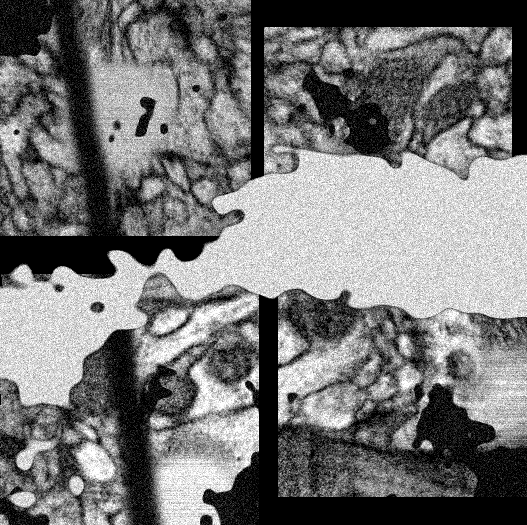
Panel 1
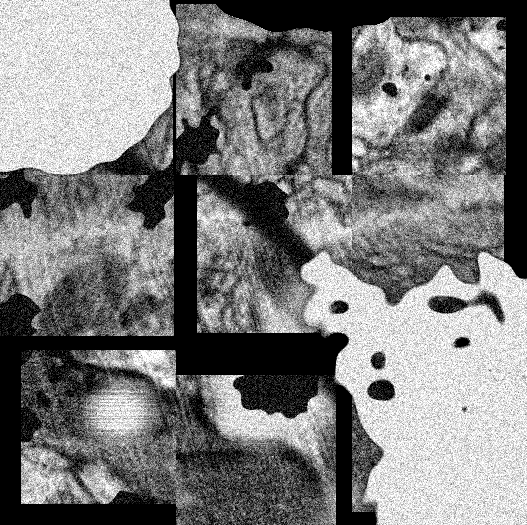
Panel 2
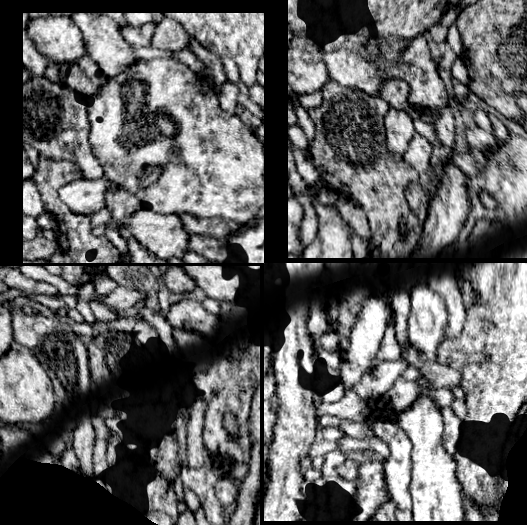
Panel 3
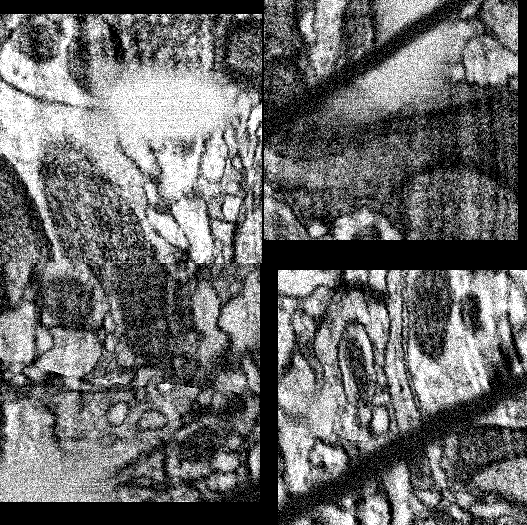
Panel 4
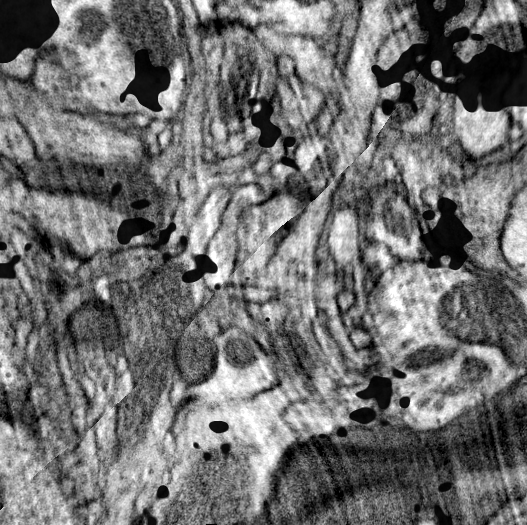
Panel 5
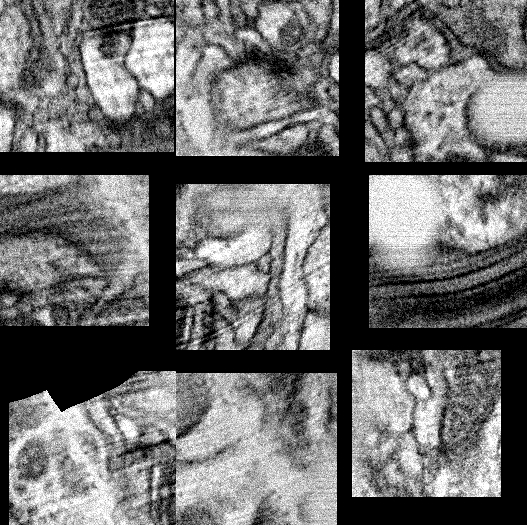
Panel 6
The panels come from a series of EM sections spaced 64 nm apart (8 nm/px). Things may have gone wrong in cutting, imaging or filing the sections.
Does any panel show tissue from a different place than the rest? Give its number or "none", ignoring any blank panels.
3

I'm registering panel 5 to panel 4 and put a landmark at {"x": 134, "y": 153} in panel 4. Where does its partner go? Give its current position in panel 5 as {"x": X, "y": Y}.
{"x": 175, "y": 430}

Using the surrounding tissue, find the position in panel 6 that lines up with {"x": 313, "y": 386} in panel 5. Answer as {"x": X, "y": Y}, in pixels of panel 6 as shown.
{"x": 303, "y": 423}

